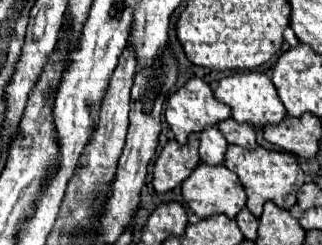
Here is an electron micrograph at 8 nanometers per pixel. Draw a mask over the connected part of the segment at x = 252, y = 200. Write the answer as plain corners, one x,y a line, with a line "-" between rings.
232,144
232,146
228,146
224,166
240,178
240,182
242,182
246,194
248,194
248,204
246,206
256,218
262,216
262,206
268,200
274,202
276,206
284,208
284,210
290,210
296,204
298,188
304,184
302,168
298,166
296,158
292,154
286,154
286,152
272,152
272,150
266,150
266,148
246,150
242,146

